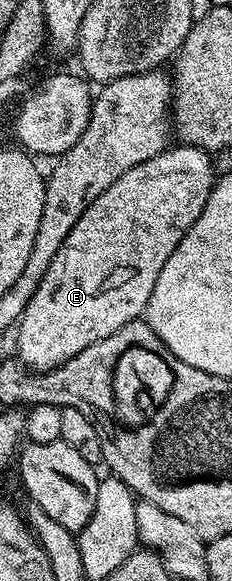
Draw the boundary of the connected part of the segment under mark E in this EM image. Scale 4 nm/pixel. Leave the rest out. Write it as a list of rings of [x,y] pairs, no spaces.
[[[181,143],[175,144],[175,146],[175,149],[174,146],[168,147],[162,153],[152,155],[152,159],[144,159],[144,163],[132,167],[132,171],[124,171],[124,175],[120,175],[120,179],[116,179],[116,183],[112,183],[112,187],[102,189],[99,192],[99,197],[90,201],[88,211],[77,214],[78,222],[75,225],[73,222],[69,226],[68,239],[64,239],[60,251],[56,251],[56,259],[52,259],[48,271],[44,271],[44,279],[40,283],[40,287],[36,287],[36,295],[32,295],[28,307],[22,313],[16,326],[16,334],[18,333],[18,354],[16,357],[27,369],[34,373],[58,369],[65,361],[72,359],[72,355],[84,351],[84,347],[92,347],[92,343],[100,343],[100,339],[108,339],[108,335],[120,331],[120,327],[124,327],[130,321],[139,320],[145,314],[148,299],[152,299],[152,287],[156,287],[156,279],[160,279],[160,271],[164,271],[164,263],[168,263],[168,255],[172,255],[172,251],[176,251],[176,247],[180,243],[180,239],[184,239],[188,227],[192,227],[192,223],[196,223],[196,219],[200,219],[200,211],[204,211],[204,207],[208,203],[208,195],[214,190],[216,180],[214,165],[210,162],[213,161],[211,154],[207,153],[205,149],[197,149]]]

